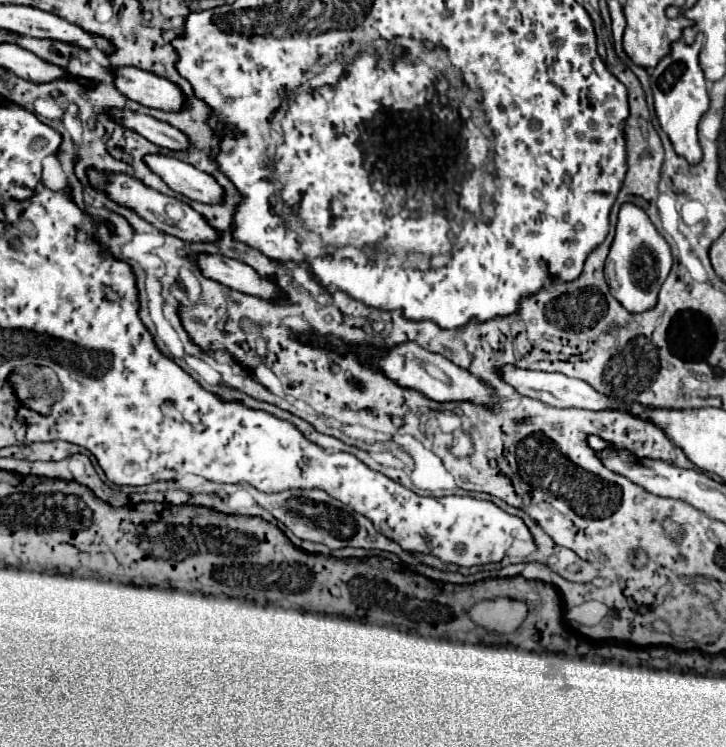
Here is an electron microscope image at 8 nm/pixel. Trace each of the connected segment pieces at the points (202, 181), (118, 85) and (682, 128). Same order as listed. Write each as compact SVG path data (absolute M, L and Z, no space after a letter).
M163 153L145 155L143 161L175 193L181 193L181 195L185 195L193 201L201 201L201 203L219 203L223 197L223 189L211 175L195 169L193 165L189 165L185 161L179 161L171 155L163 155Z
M115 67L113 81L115 81L115 89L121 95L145 107L179 111L183 105L181 89L175 83L163 77L157 77L153 73L147 73L135 67Z
M683 39L675 41L675 45L671 45L671 53L657 63L651 75L651 89L655 97L657 119L663 131L669 135L675 151L689 163L699 163L703 151L697 141L697 123L709 109L707 83L699 67L699 49L695 45L687 45Z

